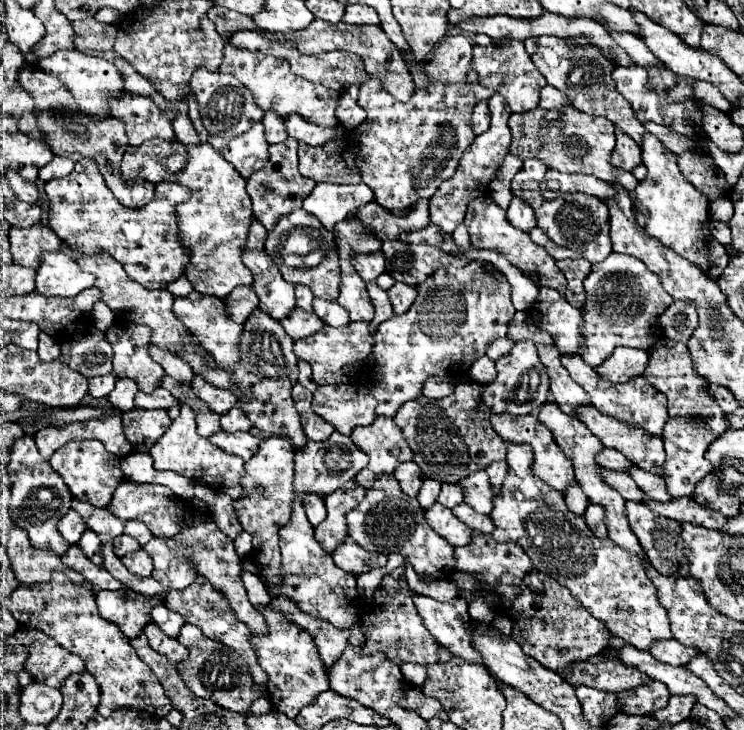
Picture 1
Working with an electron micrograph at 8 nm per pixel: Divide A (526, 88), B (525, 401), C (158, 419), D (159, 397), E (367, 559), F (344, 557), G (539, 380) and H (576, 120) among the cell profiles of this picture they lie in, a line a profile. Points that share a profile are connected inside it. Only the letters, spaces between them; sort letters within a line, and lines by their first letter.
A
B G
C
D
E F
H

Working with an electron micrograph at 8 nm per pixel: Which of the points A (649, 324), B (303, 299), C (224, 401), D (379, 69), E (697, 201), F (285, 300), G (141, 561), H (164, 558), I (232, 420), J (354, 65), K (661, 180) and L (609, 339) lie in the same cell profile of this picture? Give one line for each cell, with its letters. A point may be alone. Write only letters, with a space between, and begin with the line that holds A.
A L
B
C
D
E K
F
G
H
I
J

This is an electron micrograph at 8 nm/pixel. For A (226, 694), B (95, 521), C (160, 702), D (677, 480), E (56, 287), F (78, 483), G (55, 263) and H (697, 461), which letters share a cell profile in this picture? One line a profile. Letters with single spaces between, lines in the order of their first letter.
A
B
C
D H
E G
F

